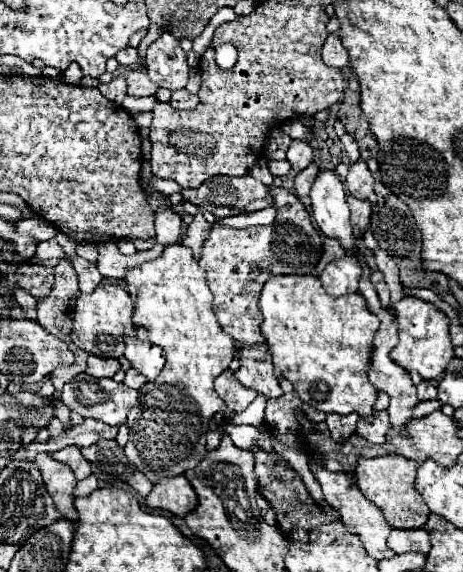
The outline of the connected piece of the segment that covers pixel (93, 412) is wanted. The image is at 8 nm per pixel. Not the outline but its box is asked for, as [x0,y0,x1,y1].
[61,374,139,426]

